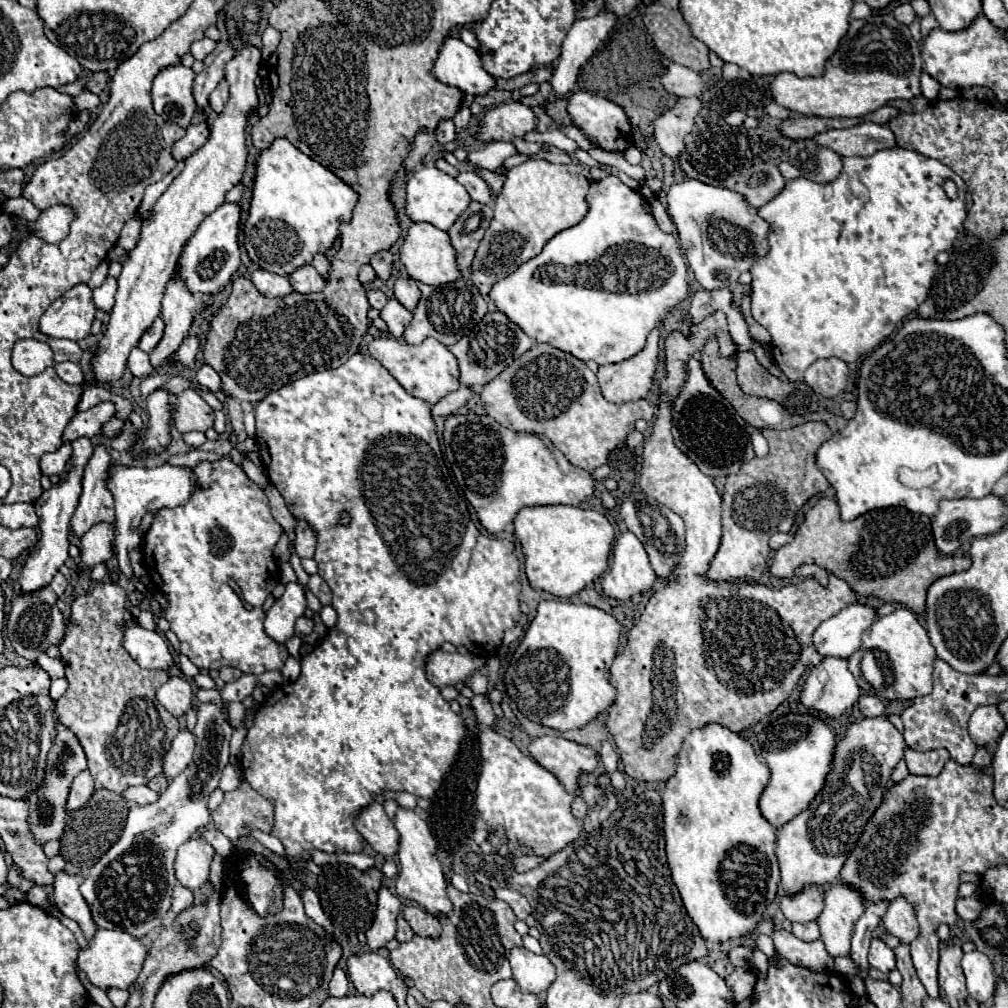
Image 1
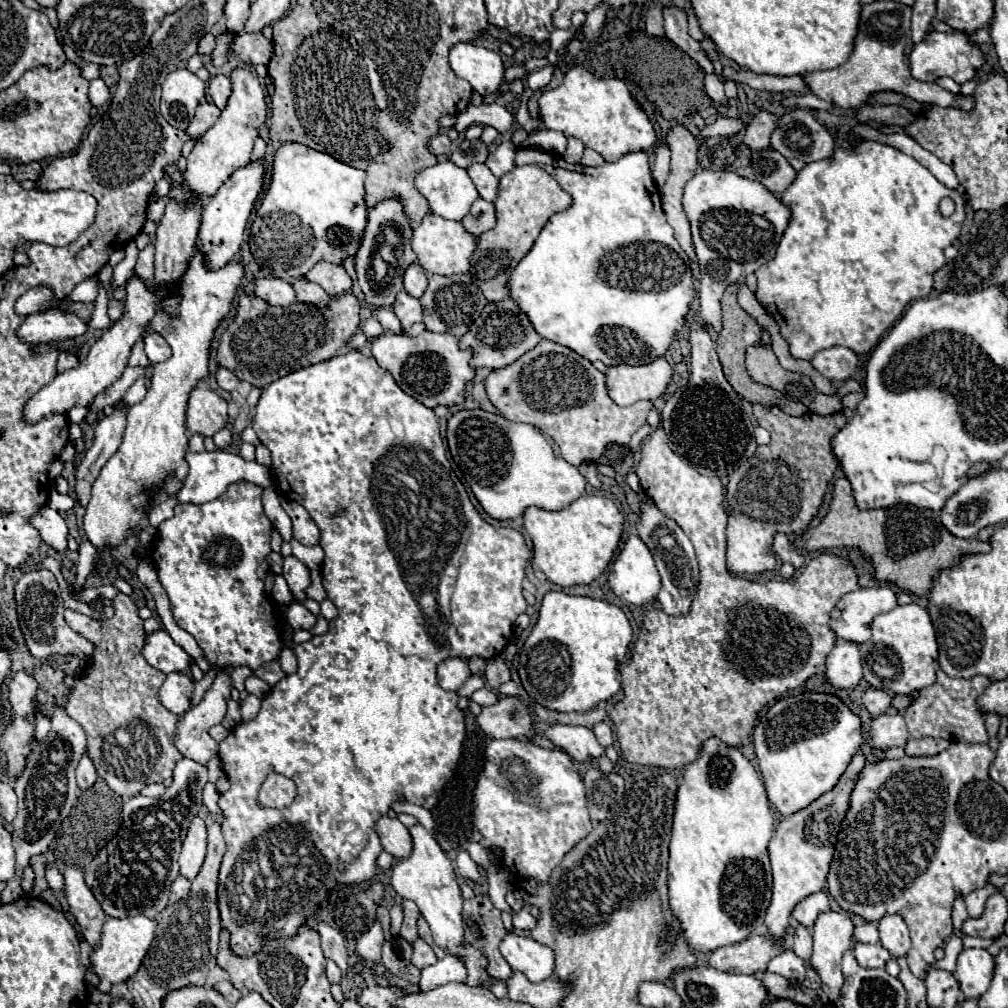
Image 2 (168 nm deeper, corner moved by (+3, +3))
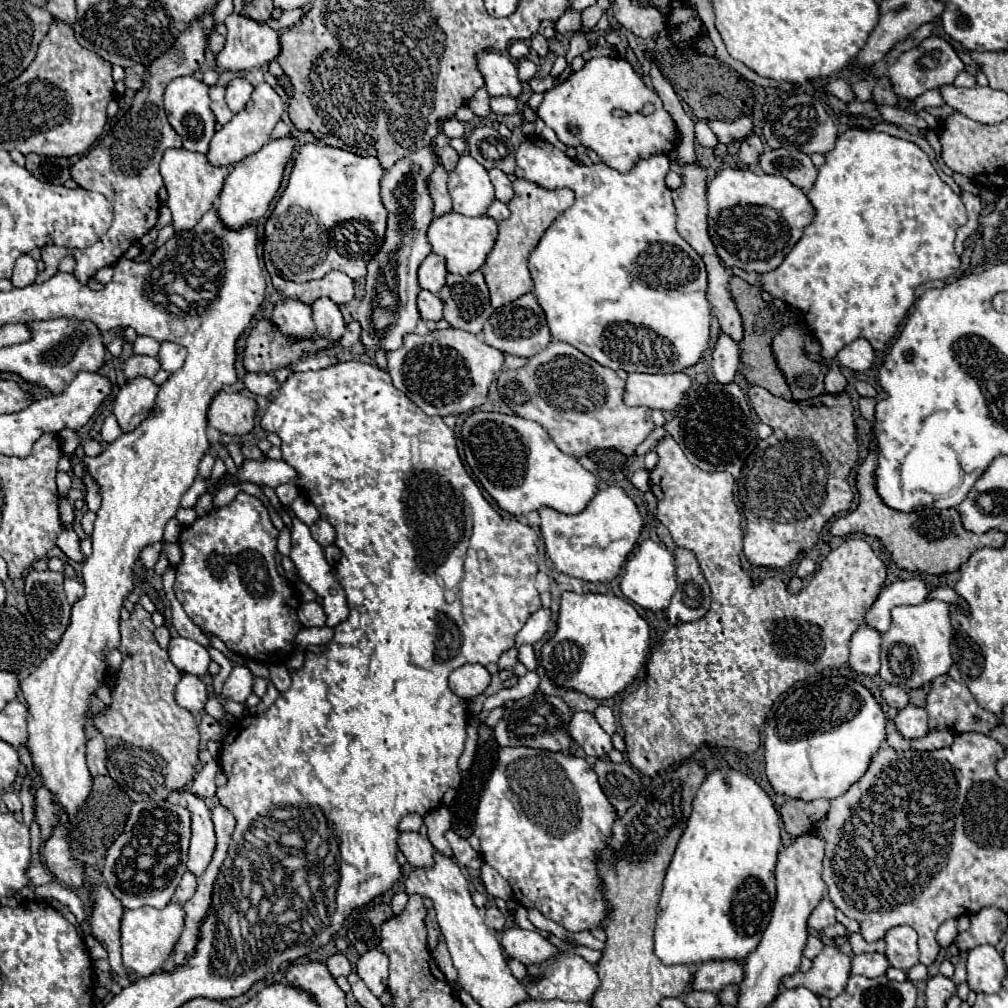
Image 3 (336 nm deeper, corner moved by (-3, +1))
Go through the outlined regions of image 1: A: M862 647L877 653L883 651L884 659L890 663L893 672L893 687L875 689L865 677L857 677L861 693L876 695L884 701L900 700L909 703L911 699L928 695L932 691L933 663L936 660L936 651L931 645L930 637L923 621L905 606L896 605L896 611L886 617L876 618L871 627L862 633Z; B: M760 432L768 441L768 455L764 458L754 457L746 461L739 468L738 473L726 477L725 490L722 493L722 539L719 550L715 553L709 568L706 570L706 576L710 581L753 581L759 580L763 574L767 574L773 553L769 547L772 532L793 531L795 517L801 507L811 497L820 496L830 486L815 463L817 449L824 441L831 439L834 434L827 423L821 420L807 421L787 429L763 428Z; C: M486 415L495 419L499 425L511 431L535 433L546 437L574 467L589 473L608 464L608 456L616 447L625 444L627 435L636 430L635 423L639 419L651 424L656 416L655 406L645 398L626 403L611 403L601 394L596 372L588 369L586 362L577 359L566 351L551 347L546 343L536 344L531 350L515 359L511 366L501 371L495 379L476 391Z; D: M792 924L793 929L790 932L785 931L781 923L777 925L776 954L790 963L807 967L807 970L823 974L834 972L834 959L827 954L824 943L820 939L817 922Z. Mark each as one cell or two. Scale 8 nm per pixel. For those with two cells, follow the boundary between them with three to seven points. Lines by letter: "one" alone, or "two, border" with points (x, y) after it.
A: one
B: one
C: one
D: two, border (790, 932), (802, 940), (819, 939)

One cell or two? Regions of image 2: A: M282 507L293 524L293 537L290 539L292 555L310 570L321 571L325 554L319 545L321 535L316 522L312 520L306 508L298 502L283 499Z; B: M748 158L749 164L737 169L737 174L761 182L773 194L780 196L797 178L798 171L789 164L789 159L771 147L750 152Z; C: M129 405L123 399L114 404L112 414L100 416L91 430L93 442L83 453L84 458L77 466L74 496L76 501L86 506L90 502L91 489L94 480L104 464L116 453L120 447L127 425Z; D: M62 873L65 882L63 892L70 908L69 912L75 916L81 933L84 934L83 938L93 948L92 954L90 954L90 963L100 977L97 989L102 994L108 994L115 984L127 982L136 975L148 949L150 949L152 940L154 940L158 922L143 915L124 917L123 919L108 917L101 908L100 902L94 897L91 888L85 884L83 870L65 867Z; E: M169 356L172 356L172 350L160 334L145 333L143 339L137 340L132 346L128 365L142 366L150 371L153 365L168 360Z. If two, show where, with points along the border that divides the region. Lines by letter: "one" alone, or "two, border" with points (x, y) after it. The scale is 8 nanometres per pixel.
A: two, border (292, 537), (305, 545), (318, 545)
B: one
C: one
D: two, border (108, 917), (101, 927), (99, 943), (95, 949)
E: two, border (143, 339), (147, 360), (152, 365)

